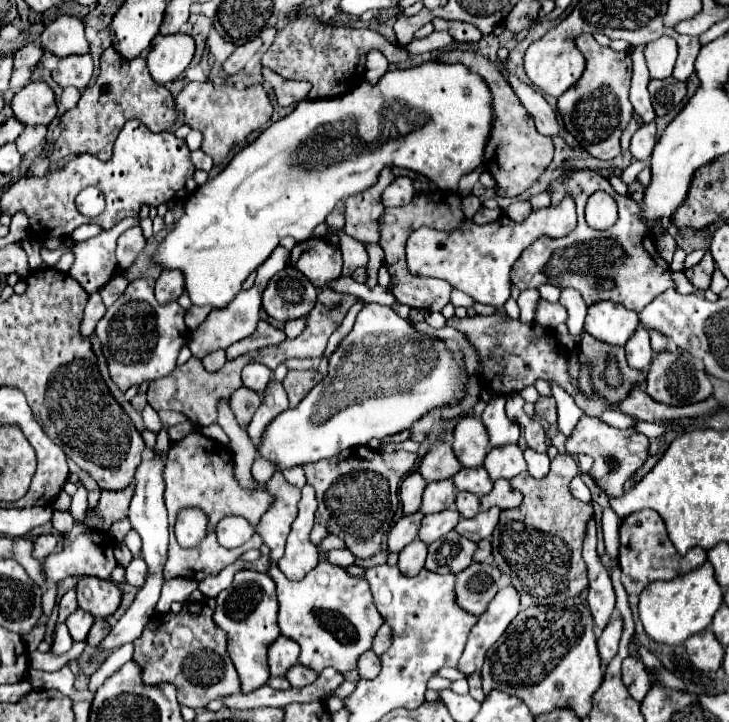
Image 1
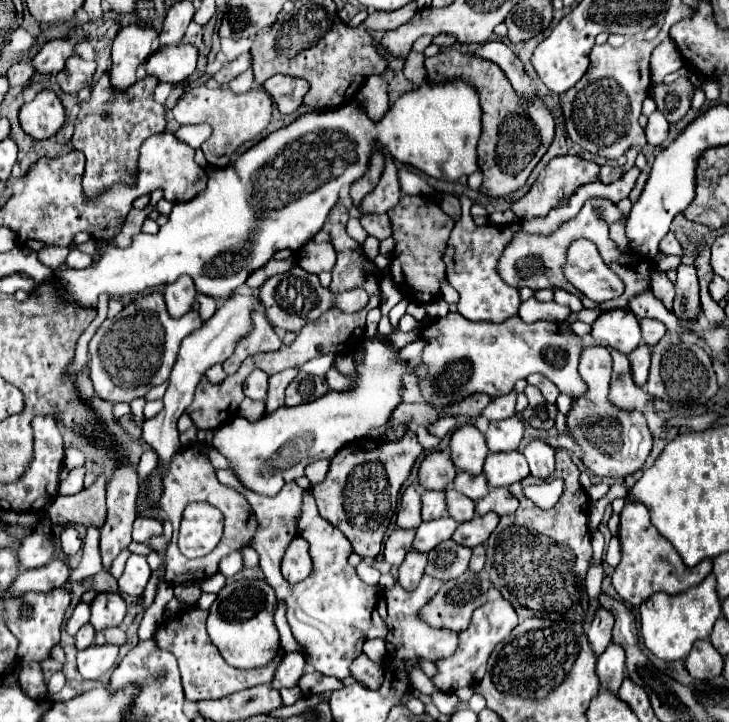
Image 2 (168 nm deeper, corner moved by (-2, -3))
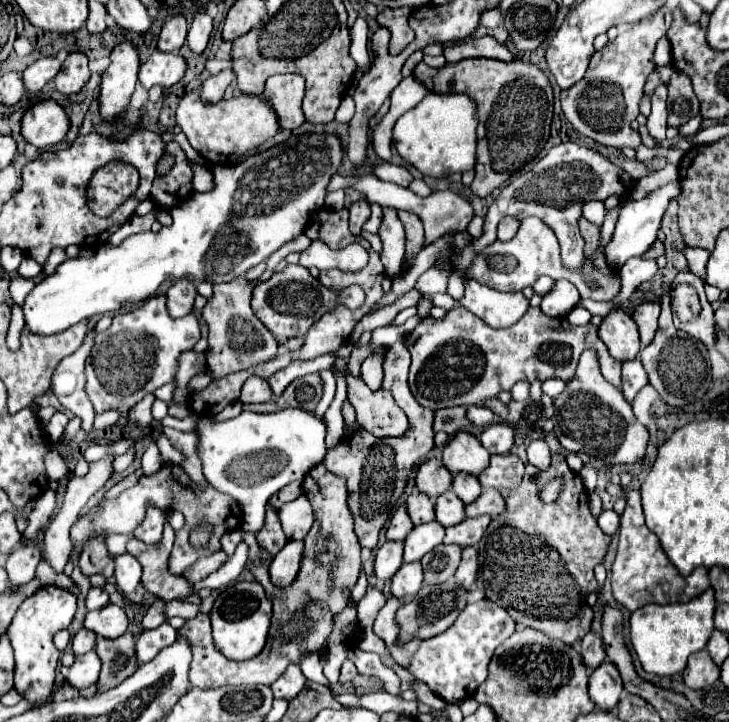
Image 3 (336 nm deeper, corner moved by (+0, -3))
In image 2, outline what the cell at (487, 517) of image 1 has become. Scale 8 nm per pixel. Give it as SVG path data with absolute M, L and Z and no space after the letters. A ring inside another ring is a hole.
M489 512L485 516L475 516L473 520L457 526L453 540L461 546L473 548L477 544L483 544L489 538L489 534L497 528L497 524L499 524L499 516L493 512Z

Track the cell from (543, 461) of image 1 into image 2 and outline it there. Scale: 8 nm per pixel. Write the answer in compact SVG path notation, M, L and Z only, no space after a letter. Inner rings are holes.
M533 440L527 448L525 448L525 458L529 462L531 468L531 476L547 480L553 476L555 472L555 450L551 446L547 446L541 440Z

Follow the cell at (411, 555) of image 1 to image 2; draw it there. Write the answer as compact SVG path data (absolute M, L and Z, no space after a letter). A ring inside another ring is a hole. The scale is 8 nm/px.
M411 550L411 552L405 556L403 564L399 566L399 578L397 578L399 584L401 584L405 590L413 590L413 588L419 584L421 576L423 576L425 564L427 564L427 554L421 554L421 552L417 552L417 550Z

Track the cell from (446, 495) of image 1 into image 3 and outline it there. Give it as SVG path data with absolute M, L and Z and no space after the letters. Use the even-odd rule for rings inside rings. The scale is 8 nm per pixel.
M413 492L407 498L407 504L405 506L407 506L407 514L409 514L409 518L411 518L413 524L423 524L423 522L435 520L435 504L425 494Z

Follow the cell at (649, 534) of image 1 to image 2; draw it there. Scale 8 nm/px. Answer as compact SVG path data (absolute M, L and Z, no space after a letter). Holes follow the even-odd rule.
M627 502L621 512L621 524L619 524L619 540L621 540L621 562L613 572L613 586L617 594L633 604L639 606L649 598L653 592L667 592L677 594L685 592L691 586L699 584L709 572L711 572L711 560L701 560L697 566L689 568L677 554L677 550L657 532L657 528L649 520L649 510L641 504ZM661 556L667 556L669 562L661 562Z

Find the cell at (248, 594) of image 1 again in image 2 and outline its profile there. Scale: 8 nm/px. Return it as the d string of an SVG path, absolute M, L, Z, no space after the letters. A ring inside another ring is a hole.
M259 578L231 582L217 594L217 600L213 602L211 614L207 618L207 632L229 666L251 670L263 668L275 660L279 652L279 632L273 622L275 610L275 590Z

